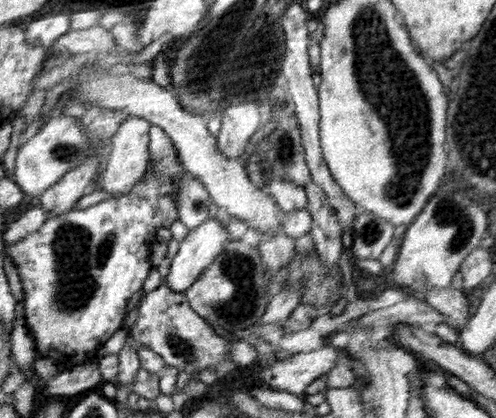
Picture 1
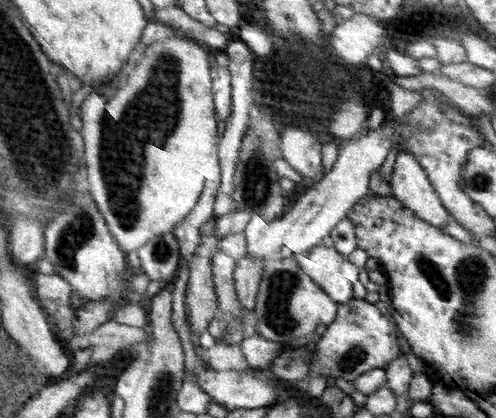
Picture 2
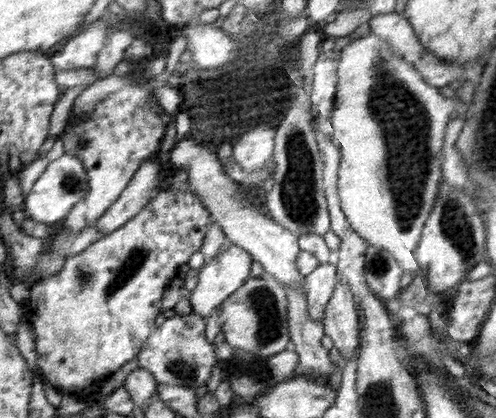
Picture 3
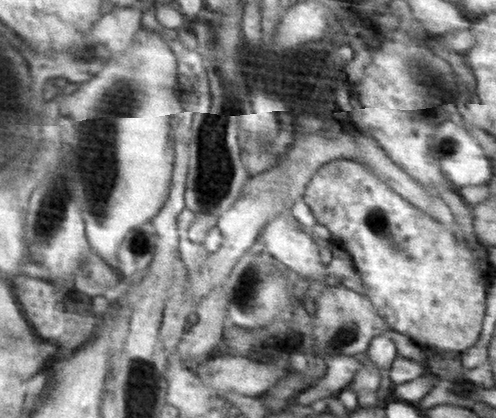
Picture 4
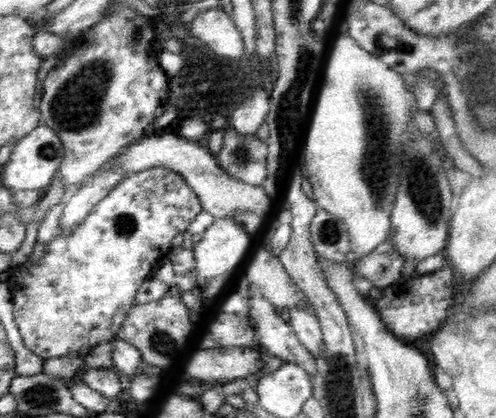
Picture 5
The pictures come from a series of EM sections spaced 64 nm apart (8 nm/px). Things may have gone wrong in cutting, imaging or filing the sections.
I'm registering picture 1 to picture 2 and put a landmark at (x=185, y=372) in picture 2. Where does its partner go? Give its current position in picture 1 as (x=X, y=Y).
(x=341, y=349)

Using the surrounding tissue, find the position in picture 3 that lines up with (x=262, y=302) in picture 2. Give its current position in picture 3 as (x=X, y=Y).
(x=279, y=317)

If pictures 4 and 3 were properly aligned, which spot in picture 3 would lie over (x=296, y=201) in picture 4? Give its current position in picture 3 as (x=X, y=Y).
(x=218, y=229)

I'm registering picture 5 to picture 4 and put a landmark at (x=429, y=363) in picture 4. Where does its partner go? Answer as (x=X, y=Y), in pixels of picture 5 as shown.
(x=75, y=372)

